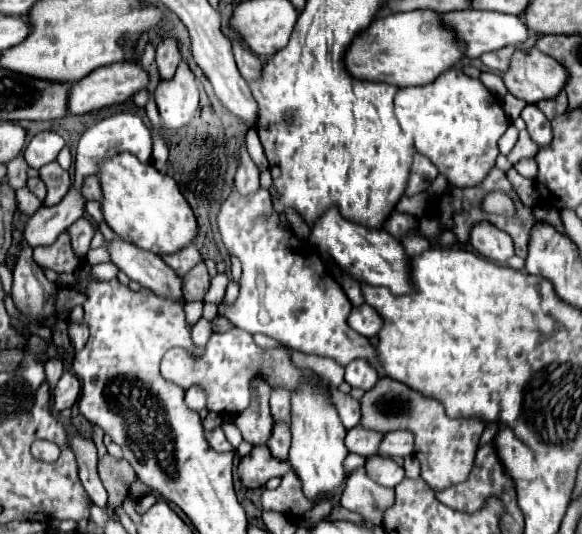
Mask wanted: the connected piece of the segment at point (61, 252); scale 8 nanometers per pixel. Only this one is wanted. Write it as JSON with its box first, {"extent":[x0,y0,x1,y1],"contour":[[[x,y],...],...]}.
{"extent":[33,232,81,272],"contour":[[[63,232],[57,242],[49,248],[35,248],[33,250],[33,258],[35,262],[43,268],[43,270],[55,270],[55,272],[75,272],[81,266],[81,260],[77,260],[77,256],[71,250],[71,242],[67,232]]]}

